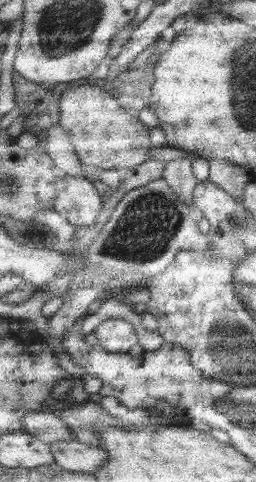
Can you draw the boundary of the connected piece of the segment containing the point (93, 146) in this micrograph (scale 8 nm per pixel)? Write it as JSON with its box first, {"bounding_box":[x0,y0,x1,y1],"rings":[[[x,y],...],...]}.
{"bounding_box":[59,83,153,170],"rings":[[[79,83],[77,88],[68,89],[60,103],[61,118],[59,122],[65,128],[69,130],[75,138],[73,138],[73,144],[79,152],[79,156],[83,158],[85,164],[89,166],[97,166],[97,168],[105,168],[105,170],[127,170],[131,168],[138,168],[142,164],[146,164],[151,158],[151,148],[153,148],[153,142],[151,142],[151,128],[147,127],[139,118],[135,118],[131,112],[127,112],[121,102],[118,100],[116,92],[109,92],[103,90],[95,83]]]}

